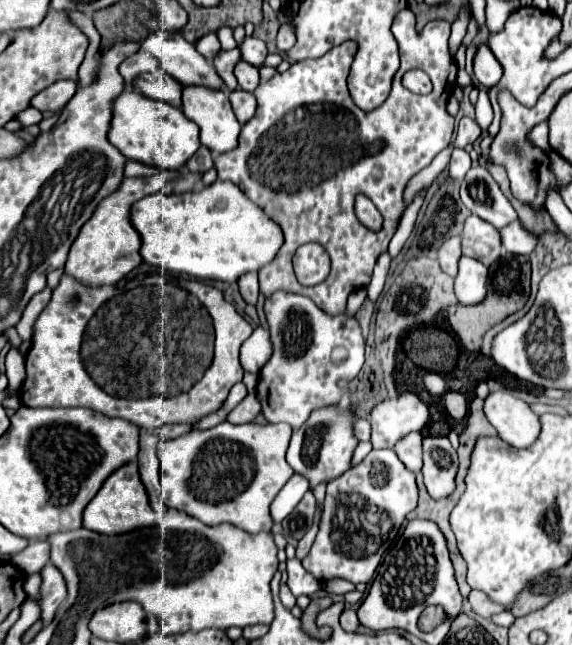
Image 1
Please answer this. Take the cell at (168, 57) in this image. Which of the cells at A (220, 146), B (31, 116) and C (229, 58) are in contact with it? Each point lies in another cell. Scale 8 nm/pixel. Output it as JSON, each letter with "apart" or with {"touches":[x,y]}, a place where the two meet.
{"A":{"touches":[204,86]},"B":"apart","C":{"touches":[218,74]}}

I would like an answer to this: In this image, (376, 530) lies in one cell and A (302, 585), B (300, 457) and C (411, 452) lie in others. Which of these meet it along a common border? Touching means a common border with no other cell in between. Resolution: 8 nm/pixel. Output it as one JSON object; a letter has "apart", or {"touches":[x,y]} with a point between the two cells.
{"A":{"touches":[310,572]},"B":{"touches":[339,475]},"C":{"touches":[402,462]}}

